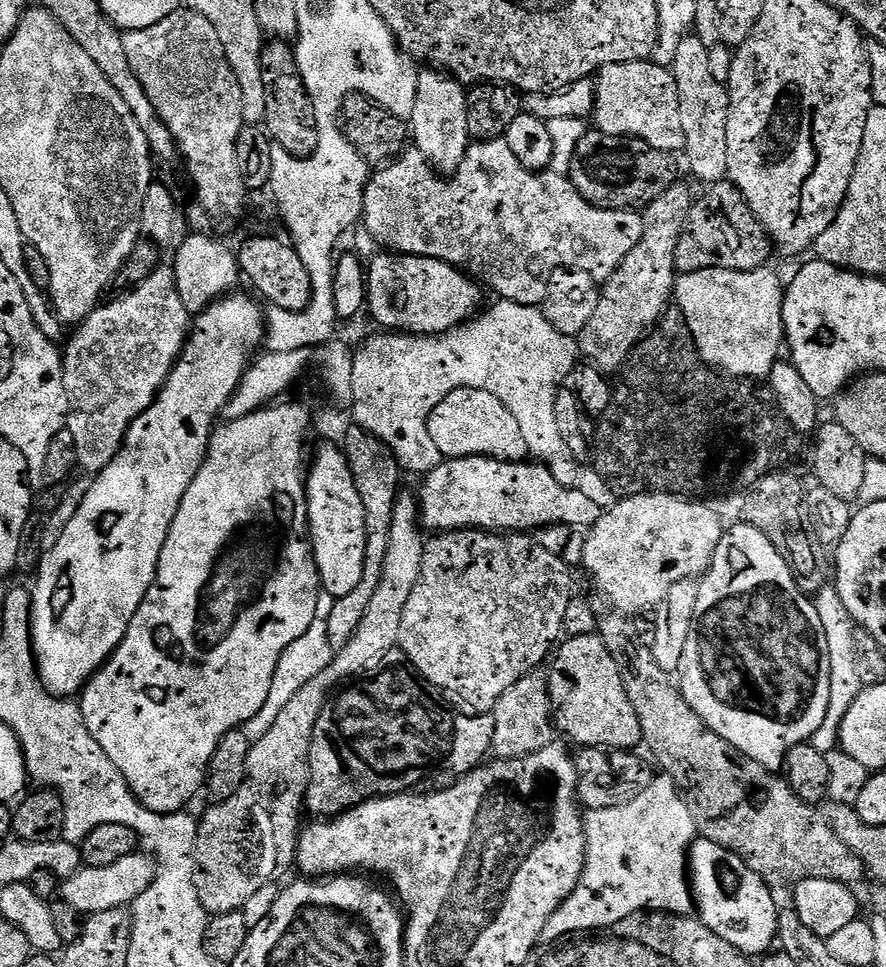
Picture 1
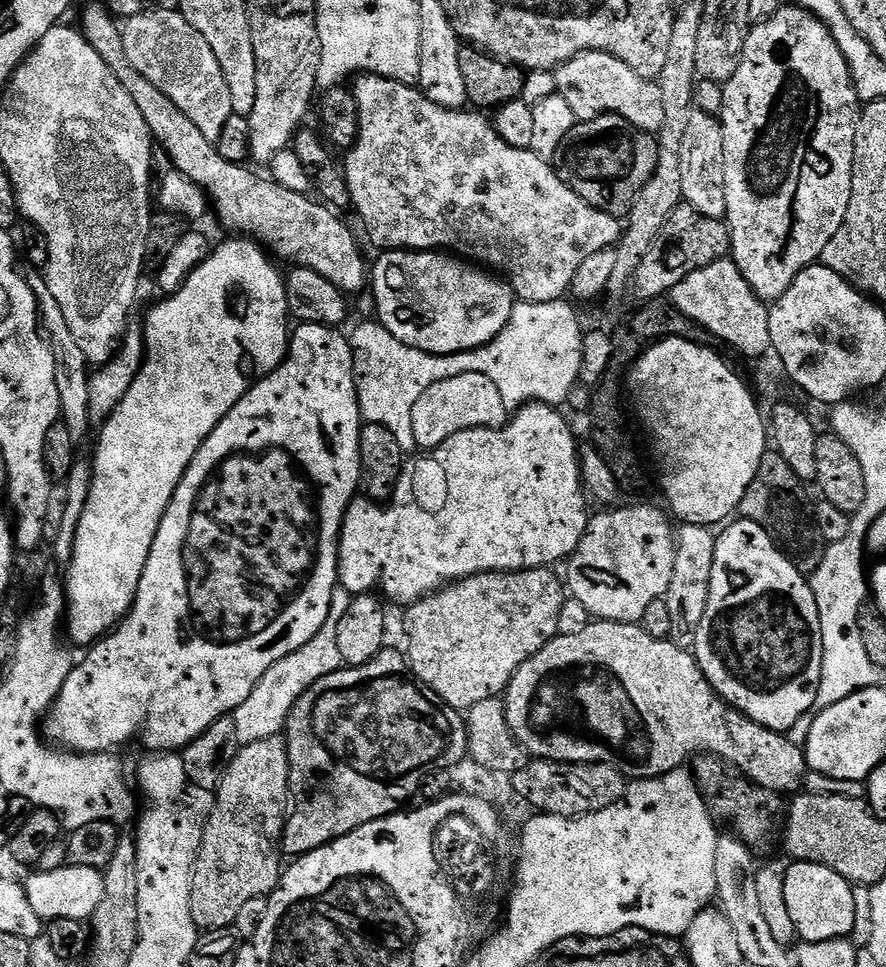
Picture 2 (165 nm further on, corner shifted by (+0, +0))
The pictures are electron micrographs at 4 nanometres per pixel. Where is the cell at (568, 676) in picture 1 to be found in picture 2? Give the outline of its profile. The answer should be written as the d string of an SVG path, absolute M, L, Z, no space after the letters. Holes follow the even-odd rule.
M596 620L588 624L586 630L569 636L556 635L538 654L534 654L514 674L506 691L503 693L504 709L508 718L514 738L529 754L529 757L537 760L556 760L560 764L612 764L625 777L633 781L649 780L655 776L665 776L667 772L673 772L675 768L685 763L684 759L695 757L697 754L718 756L727 761L732 767L740 771L742 776L747 776L752 783L768 792L777 794L796 794L805 787L805 777L810 769L804 757L803 747L791 740L791 735L775 732L766 726L756 724L749 716L744 716L737 708L731 708L710 686L710 682L702 674L700 667L696 665L695 655L676 644L671 644L671 639L657 638L647 627L639 623L619 624L617 620Z

